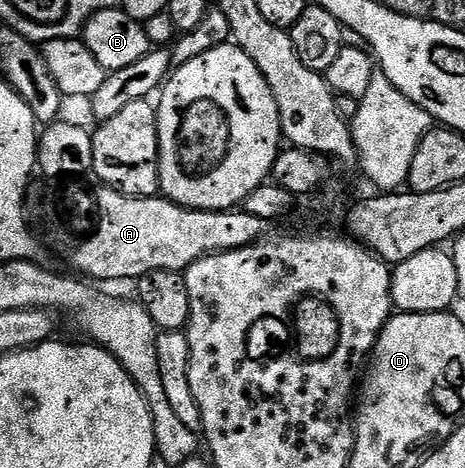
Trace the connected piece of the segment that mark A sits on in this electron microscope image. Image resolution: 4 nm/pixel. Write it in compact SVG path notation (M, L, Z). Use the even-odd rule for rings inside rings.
M103 186L98 193L102 208L101 234L76 260L76 266L87 271L94 281L136 281L153 271L184 273L206 255L251 247L267 234L267 220L252 217L244 209L201 211L181 207L165 197L142 199L139 195L125 195L107 186Z

